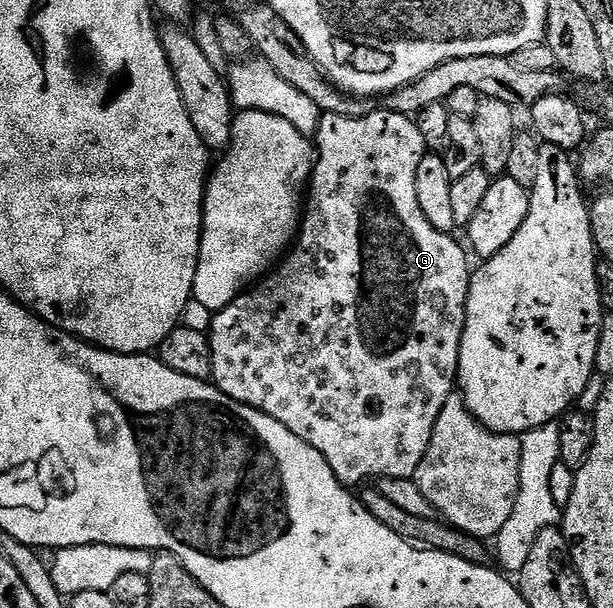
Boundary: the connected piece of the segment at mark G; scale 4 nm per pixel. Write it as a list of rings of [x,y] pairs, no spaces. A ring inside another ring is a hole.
[[[372,110],[368,116],[342,116],[324,112],[320,115],[319,130],[313,140],[317,145],[315,170],[311,173],[309,191],[305,196],[305,211],[302,213],[301,227],[293,247],[274,271],[264,275],[254,287],[237,297],[232,304],[212,315],[209,333],[213,354],[211,380],[229,398],[269,414],[269,418],[281,422],[285,430],[297,434],[301,442],[313,446],[313,450],[320,452],[325,462],[329,462],[333,474],[344,486],[359,483],[362,485],[367,482],[362,480],[367,480],[370,476],[379,480],[410,480],[414,477],[417,466],[421,466],[425,450],[429,450],[433,426],[437,426],[437,414],[441,414],[441,406],[445,406],[445,402],[457,388],[459,351],[465,330],[472,269],[467,268],[467,252],[454,240],[456,237],[450,232],[437,230],[429,222],[429,218],[421,214],[421,205],[417,203],[417,168],[421,166],[421,158],[428,155],[429,150],[412,117],[386,110]]]

